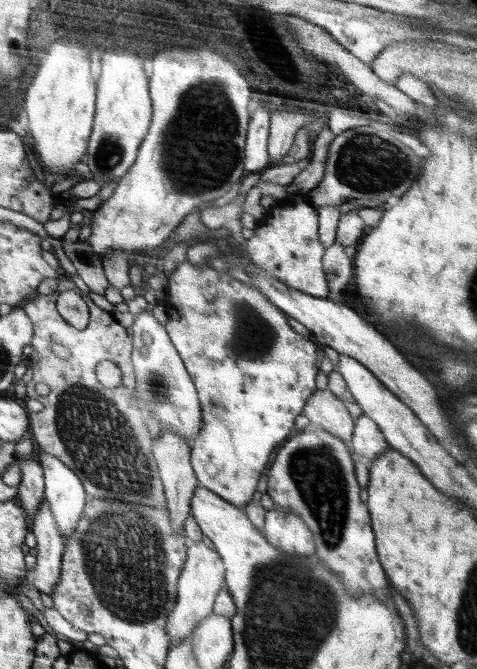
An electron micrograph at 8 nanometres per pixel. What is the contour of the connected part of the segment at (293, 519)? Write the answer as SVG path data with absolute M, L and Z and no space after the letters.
M274 506L265 513L262 528L264 537L286 553L310 555L315 552L315 538L311 528L290 507Z

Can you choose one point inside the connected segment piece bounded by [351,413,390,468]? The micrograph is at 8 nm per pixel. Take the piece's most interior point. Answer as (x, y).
(367, 440)

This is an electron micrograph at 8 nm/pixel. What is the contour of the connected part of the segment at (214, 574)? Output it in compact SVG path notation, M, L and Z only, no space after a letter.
M200 540L196 543L189 543L187 547L187 560L181 579L179 580L179 602L172 617L168 620L168 633L172 637L172 646L184 641L184 637L190 638L192 631L200 621L212 613L212 604L220 590L226 585L224 566L220 556L212 548Z

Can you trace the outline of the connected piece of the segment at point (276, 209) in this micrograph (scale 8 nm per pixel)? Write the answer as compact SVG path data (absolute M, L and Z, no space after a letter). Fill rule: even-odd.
M307 193L288 194L264 211L264 219L256 220L254 235L246 241L246 256L255 266L269 272L285 286L324 298L330 292L323 268L325 248L319 236L319 211L308 202Z

